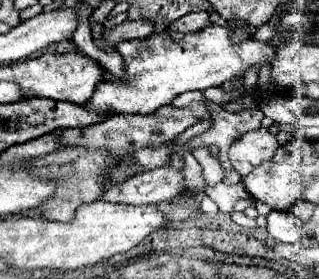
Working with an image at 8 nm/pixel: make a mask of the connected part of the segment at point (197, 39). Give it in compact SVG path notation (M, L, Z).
M212 25L184 37L182 33L154 33L144 39L122 41L118 43L118 51L124 59L124 78L100 82L94 97L86 103L90 111L150 115L158 107L172 103L174 97L184 91L218 87L224 81L242 77L252 65L260 67L262 63L270 63L274 57L274 43L262 43L250 37L234 45L226 27Z

